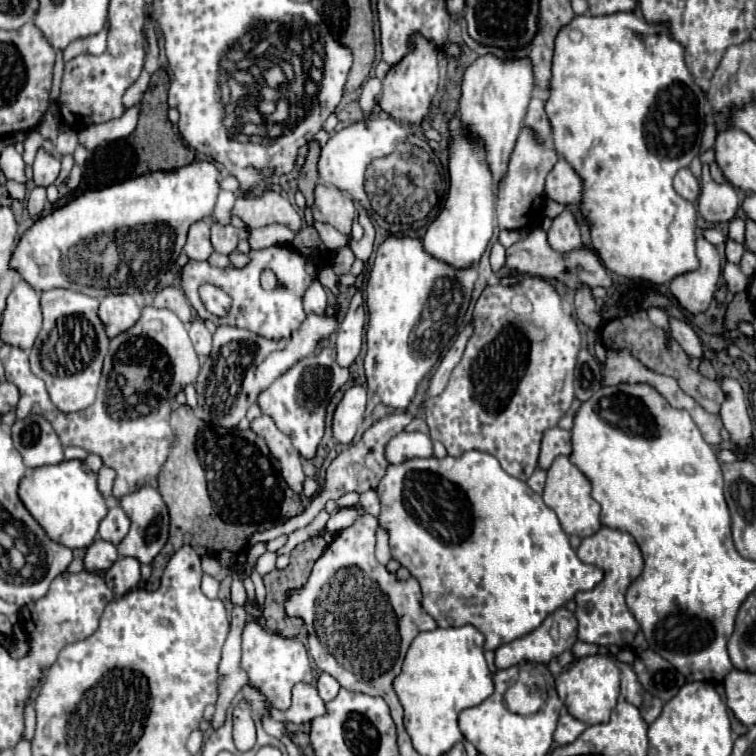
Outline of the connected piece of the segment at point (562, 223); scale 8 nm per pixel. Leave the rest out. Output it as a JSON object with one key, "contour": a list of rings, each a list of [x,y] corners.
{"contour":[[[564,210],[560,216],[556,216],[552,220],[552,226],[548,230],[548,242],[550,242],[552,250],[562,252],[562,254],[582,248],[580,228],[578,228],[574,214],[570,210]]]}

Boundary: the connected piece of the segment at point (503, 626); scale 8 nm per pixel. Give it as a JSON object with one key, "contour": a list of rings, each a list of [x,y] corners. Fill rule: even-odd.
{"contour":[[[468,450],[458,458],[446,456],[442,460],[438,458],[410,458],[406,462],[400,464],[390,464],[384,478],[380,480],[378,488],[376,488],[378,496],[380,496],[380,526],[388,532],[388,542],[390,542],[390,552],[392,558],[400,562],[400,566],[404,566],[420,584],[422,590],[422,608],[438,622],[438,626],[448,628],[448,626],[464,626],[464,624],[472,624],[476,626],[482,634],[484,634],[484,650],[496,650],[502,644],[508,644],[532,630],[536,630],[542,620],[554,612],[556,608],[564,606],[568,600],[574,598],[576,592],[580,590],[592,590],[602,578],[602,570],[592,566],[592,564],[584,564],[576,552],[572,550],[566,532],[562,530],[556,514],[552,508],[548,508],[542,500],[540,494],[536,494],[534,490],[530,490],[530,486],[510,474],[506,474],[500,466],[500,462],[486,452],[478,452],[478,450]]]}

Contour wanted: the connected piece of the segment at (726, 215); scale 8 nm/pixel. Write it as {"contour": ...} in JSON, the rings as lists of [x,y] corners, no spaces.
{"contour":[[[704,168],[702,190],[704,190],[704,194],[700,194],[700,200],[698,200],[700,216],[704,216],[704,220],[712,222],[712,224],[730,222],[740,204],[730,182],[720,182],[720,184],[714,182],[710,178],[708,170]]]}

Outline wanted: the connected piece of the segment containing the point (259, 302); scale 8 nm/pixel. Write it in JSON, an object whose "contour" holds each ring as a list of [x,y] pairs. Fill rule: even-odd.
{"contour":[[[190,260],[182,274],[180,274],[180,288],[184,290],[184,294],[188,296],[190,304],[196,308],[198,316],[202,320],[212,320],[216,326],[220,324],[228,324],[228,326],[240,326],[246,328],[258,336],[264,338],[288,338],[294,330],[298,330],[298,326],[306,320],[306,312],[302,310],[302,296],[294,294],[294,292],[286,292],[284,288],[274,288],[274,290],[264,290],[262,286],[258,286],[258,272],[254,274],[254,270],[236,270],[234,266],[228,268],[214,268],[208,262],[196,262]],[[202,284],[214,284],[218,288],[222,288],[230,298],[232,298],[232,306],[230,312],[222,318],[210,314],[198,294],[198,288]]]}

